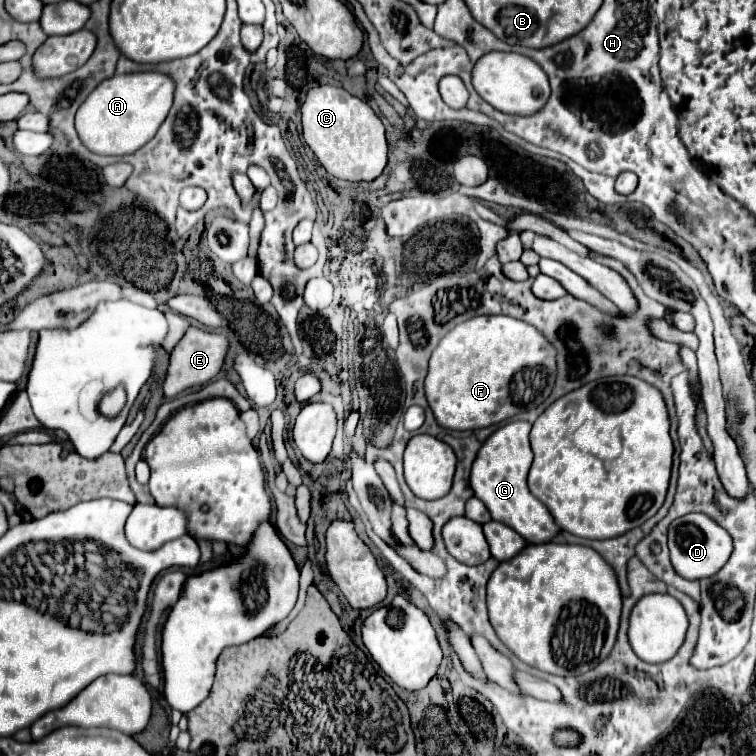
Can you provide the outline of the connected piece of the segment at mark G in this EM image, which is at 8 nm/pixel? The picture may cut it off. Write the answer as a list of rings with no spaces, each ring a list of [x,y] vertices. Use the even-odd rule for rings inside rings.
[[[516,420],[516,422],[510,422],[510,424],[502,426],[500,430],[496,430],[482,444],[482,448],[474,460],[470,484],[472,484],[474,496],[480,498],[486,504],[486,508],[490,510],[492,520],[504,522],[506,526],[514,528],[530,544],[544,544],[544,542],[550,542],[560,532],[560,528],[554,522],[548,508],[532,496],[532,492],[528,490],[528,484],[526,484],[528,470],[532,464],[532,448],[528,442],[530,428],[532,428],[530,422]]]

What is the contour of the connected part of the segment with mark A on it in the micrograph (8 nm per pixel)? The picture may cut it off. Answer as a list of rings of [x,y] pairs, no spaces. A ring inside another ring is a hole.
[[[160,72],[114,74],[112,78],[100,82],[76,114],[76,130],[84,146],[106,156],[136,152],[154,138],[160,124],[166,120],[174,102],[174,88],[174,80]]]

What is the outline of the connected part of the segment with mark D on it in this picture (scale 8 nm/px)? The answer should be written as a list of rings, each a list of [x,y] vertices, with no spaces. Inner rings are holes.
[[[686,514],[674,520],[668,528],[668,546],[674,570],[686,580],[702,580],[714,576],[728,562],[734,550],[732,536],[706,514]]]

